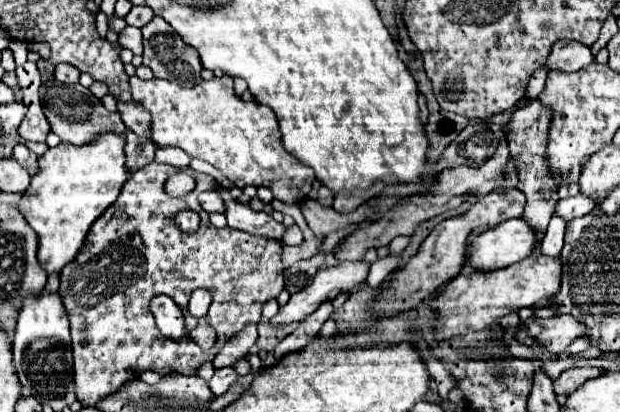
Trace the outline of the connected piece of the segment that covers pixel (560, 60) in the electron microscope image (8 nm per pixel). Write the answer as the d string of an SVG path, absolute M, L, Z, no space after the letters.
M557 41L551 49L551 55L547 57L549 69L561 69L561 71L579 71L593 63L591 47L585 47L579 41Z

